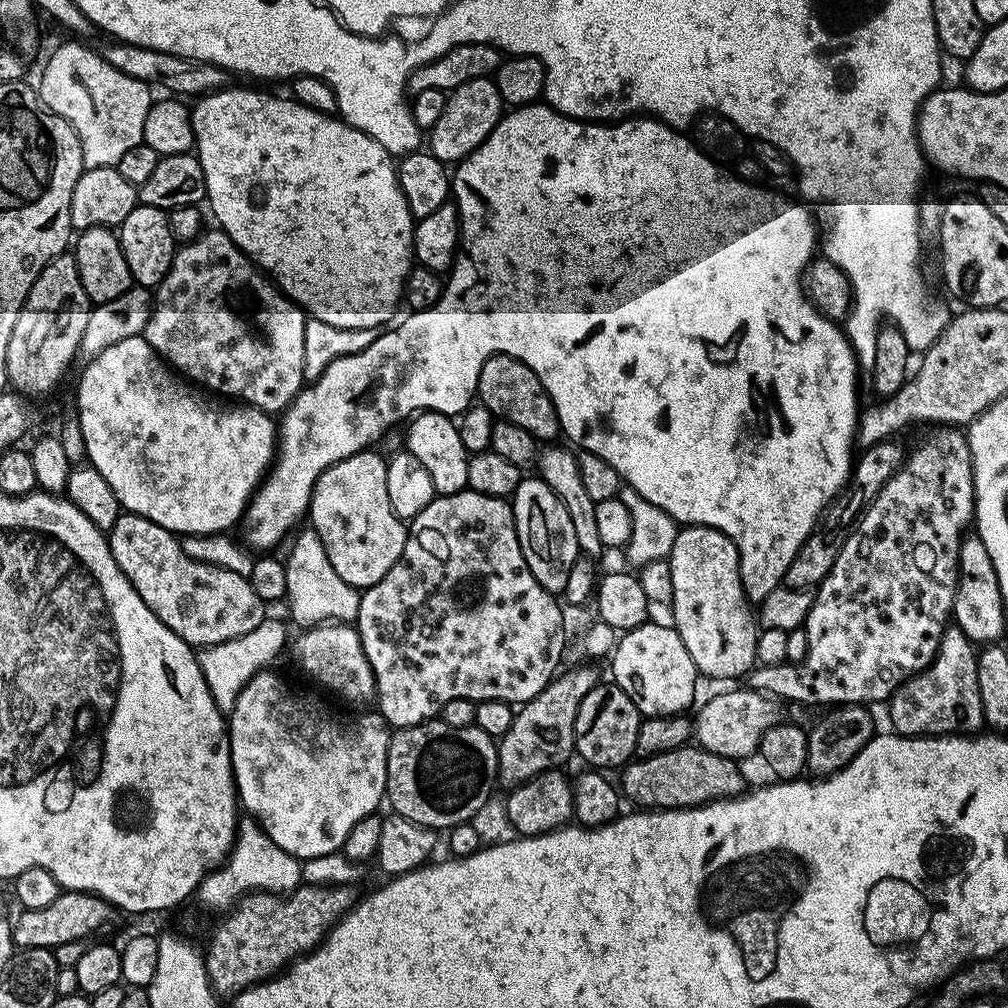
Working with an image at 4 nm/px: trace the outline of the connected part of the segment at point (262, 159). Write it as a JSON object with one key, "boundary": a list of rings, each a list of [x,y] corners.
{"boundary":[[[229,86],[218,92],[209,92],[207,96],[199,97],[191,105],[190,111],[196,135],[194,152],[199,156],[202,170],[206,174],[208,191],[206,204],[212,207],[212,212],[220,223],[217,224],[219,231],[225,232],[256,263],[256,267],[271,277],[276,287],[295,304],[299,304],[311,319],[321,320],[330,326],[340,328],[379,329],[387,325],[389,323],[387,320],[395,314],[396,307],[401,307],[404,280],[414,264],[412,250],[414,221],[406,206],[406,198],[398,186],[396,164],[392,153],[386,151],[378,142],[374,142],[374,138],[370,138],[354,126],[345,124],[335,115],[327,116],[310,110],[291,98],[283,100],[282,97],[271,96],[268,92],[255,92],[252,88]]]}

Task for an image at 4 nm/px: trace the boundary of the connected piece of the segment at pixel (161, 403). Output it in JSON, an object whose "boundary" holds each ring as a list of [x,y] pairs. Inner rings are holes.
{"boundary":[[[143,335],[126,338],[123,342],[114,342],[114,346],[102,350],[102,354],[98,354],[98,358],[87,361],[83,367],[84,373],[80,376],[80,385],[76,388],[74,408],[80,417],[86,460],[98,470],[98,474],[102,474],[102,478],[106,478],[106,482],[110,482],[110,490],[114,490],[121,509],[124,512],[138,514],[142,518],[150,518],[150,522],[177,534],[211,536],[227,533],[228,527],[235,520],[237,523],[243,517],[244,509],[248,507],[248,502],[252,499],[252,493],[259,488],[268,469],[273,467],[278,447],[278,428],[273,417],[262,411],[261,408],[252,407],[251,404],[229,402],[227,399],[217,398],[207,391],[193,386],[160,359],[160,355],[145,342]]]}

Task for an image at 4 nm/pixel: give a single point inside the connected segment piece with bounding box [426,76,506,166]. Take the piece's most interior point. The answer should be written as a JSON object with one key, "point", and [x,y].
{"point":[472,110]}

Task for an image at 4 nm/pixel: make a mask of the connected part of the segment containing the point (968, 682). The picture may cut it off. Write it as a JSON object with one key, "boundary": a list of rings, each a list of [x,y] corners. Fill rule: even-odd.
{"boundary":[[[955,626],[944,629],[929,668],[912,676],[887,701],[891,731],[898,736],[955,736],[976,734],[985,727],[982,694],[978,694],[978,652]]]}

